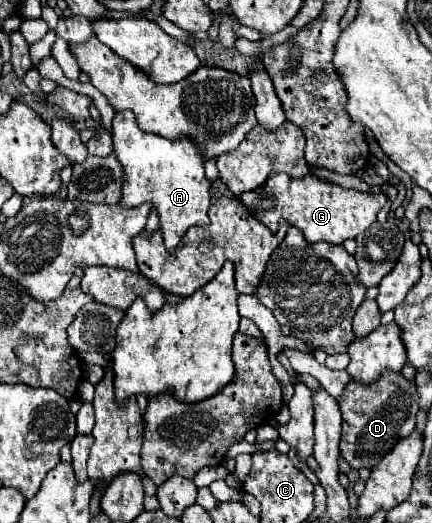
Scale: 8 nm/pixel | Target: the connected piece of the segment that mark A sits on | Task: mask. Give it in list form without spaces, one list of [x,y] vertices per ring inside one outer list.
[[[121,111],[113,117],[113,153],[117,157],[117,161],[123,167],[123,187],[121,187],[121,201],[119,205],[123,207],[139,207],[143,203],[151,203],[153,209],[159,215],[161,221],[161,233],[163,233],[163,241],[169,253],[173,253],[181,241],[181,237],[185,235],[185,231],[191,225],[207,225],[209,223],[209,207],[211,207],[211,183],[205,177],[203,171],[203,157],[199,153],[199,149],[189,141],[189,139],[179,139],[179,141],[171,141],[153,133],[145,133],[139,129],[135,115],[131,111]]]

